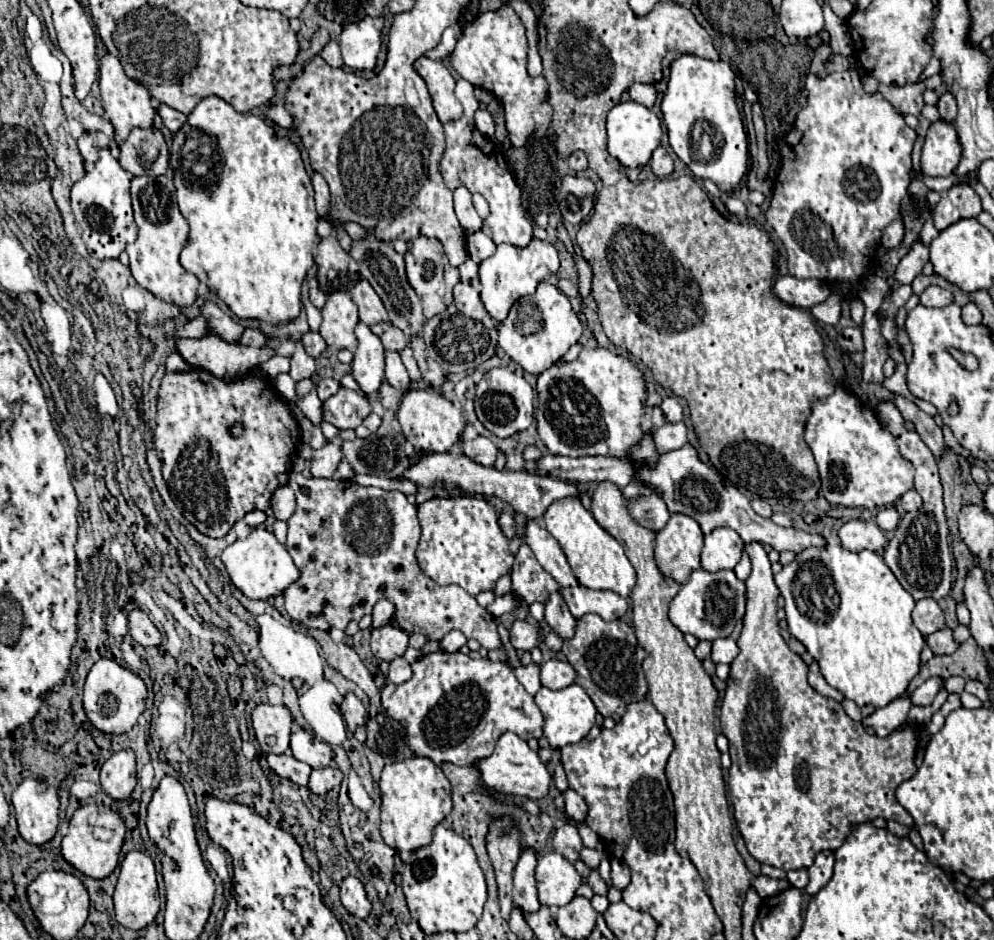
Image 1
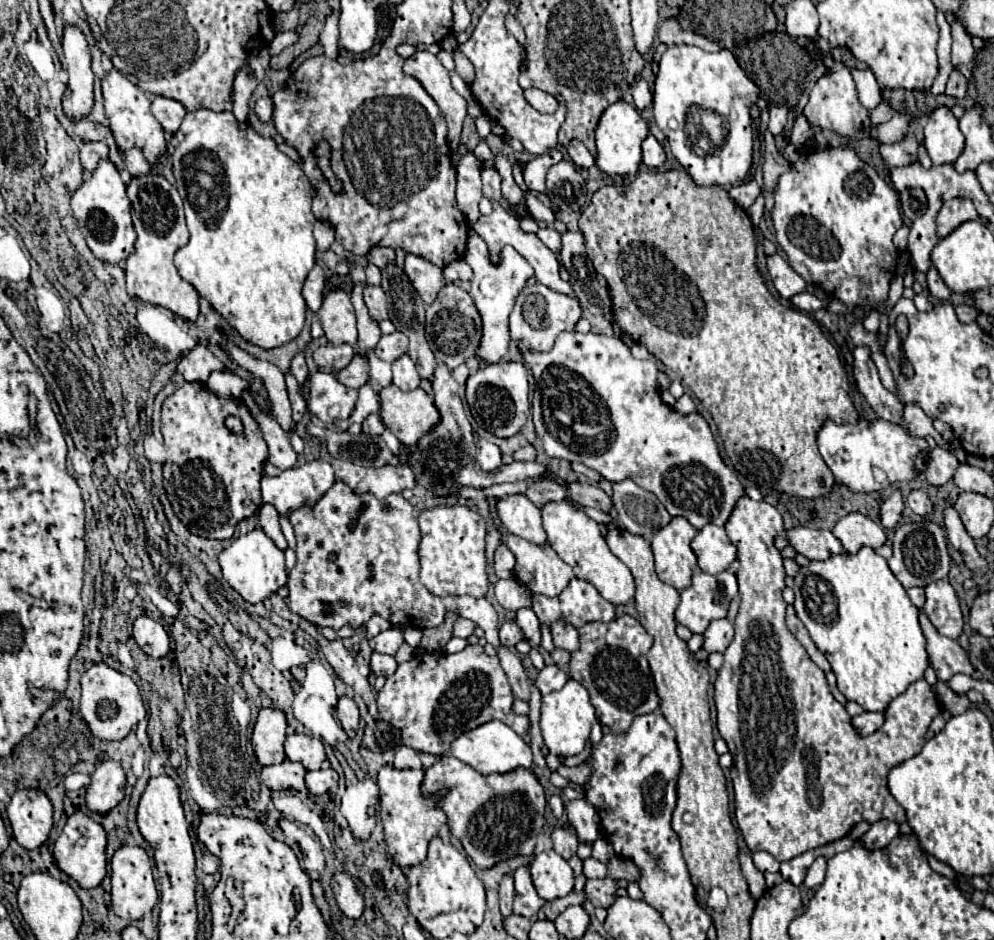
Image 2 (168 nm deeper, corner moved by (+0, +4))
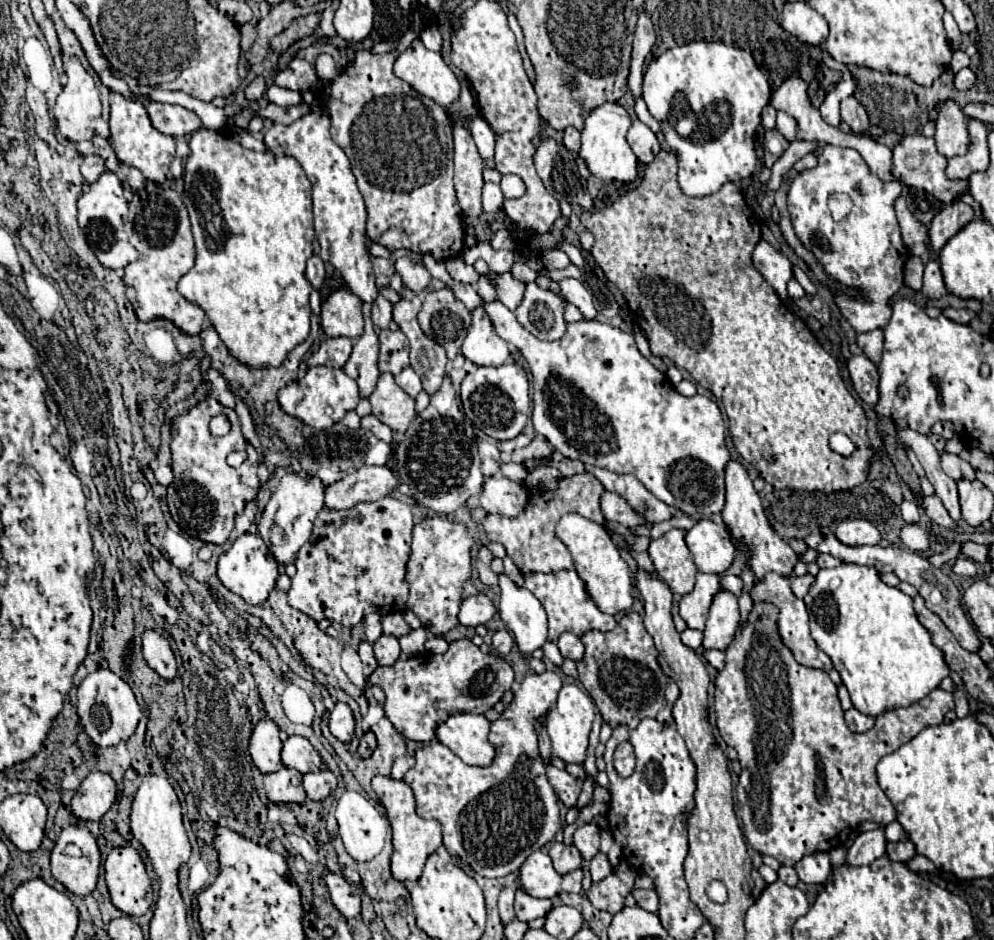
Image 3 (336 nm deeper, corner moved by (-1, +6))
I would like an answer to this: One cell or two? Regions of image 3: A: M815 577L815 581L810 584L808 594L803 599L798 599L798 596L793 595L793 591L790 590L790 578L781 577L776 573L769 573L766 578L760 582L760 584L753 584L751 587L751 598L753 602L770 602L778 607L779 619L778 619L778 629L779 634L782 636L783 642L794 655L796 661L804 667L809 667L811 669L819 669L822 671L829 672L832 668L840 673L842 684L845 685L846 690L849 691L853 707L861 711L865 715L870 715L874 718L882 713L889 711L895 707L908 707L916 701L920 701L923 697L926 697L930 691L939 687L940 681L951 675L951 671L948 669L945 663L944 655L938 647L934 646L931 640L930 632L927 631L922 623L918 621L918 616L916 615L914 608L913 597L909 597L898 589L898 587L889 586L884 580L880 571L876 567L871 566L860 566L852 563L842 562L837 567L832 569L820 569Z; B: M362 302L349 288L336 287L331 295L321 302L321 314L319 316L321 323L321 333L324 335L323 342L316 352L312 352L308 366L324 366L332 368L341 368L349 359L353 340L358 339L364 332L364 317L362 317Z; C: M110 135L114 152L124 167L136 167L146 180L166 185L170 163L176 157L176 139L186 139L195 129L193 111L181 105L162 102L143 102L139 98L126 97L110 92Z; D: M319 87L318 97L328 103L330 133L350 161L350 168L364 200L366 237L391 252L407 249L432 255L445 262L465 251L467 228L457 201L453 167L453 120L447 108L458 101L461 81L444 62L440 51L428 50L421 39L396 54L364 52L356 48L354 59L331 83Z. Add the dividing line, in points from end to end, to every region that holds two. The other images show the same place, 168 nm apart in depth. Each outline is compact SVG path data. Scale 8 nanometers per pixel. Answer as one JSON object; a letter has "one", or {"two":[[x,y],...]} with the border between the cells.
{"A":{"two":[[803,599],[808,612],[811,637],[815,644],[830,659],[833,667]]},"B":{"two":[[324,338],[347,336],[352,340]]},"C":{"two":[[146,102],[145,109],[151,124],[164,134],[176,138]]},"D":{"two":[[397,54],[392,67],[393,71],[415,90],[429,96],[446,108]]}}

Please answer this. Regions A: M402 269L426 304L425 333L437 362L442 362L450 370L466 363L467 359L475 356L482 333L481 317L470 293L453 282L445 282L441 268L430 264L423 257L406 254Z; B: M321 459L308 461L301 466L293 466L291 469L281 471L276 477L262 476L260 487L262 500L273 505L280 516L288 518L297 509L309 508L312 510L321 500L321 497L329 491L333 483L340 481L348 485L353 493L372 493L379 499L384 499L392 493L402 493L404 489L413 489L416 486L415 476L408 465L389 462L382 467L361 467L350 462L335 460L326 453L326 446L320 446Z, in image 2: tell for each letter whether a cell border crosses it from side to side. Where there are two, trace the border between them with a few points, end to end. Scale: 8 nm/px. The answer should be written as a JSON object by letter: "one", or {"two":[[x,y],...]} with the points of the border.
{"A":{"two":[[445,282],[434,299],[426,306]]},"B":{"two":[[321,459],[325,459],[329,463],[335,481]]}}

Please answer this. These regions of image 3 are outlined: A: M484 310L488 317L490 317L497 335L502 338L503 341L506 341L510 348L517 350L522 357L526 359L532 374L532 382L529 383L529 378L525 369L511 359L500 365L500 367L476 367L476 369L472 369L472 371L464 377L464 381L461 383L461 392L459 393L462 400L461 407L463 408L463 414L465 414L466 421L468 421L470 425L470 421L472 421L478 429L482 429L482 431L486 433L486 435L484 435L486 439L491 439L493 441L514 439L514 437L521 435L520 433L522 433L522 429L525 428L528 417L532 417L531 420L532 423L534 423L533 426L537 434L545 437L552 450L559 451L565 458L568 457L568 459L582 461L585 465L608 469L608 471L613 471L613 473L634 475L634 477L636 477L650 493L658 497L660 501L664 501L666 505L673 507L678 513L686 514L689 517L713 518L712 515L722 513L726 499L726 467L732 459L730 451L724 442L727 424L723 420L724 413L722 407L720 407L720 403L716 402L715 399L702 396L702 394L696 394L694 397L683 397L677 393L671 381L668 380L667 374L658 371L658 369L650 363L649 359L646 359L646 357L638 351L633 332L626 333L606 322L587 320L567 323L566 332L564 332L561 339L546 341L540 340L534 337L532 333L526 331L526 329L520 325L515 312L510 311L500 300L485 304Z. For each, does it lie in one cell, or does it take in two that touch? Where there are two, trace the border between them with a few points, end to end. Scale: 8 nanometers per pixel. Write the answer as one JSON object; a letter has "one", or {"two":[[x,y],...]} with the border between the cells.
{"A":{"two":[[530,383],[531,400],[531,416]]}}

